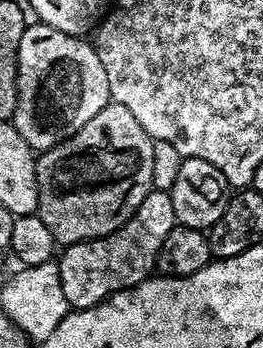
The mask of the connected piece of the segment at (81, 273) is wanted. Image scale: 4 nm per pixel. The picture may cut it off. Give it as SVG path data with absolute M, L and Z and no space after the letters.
M153 190L147 195L145 202L141 202L141 206L137 206L137 210L129 218L129 222L125 222L125 226L121 226L113 234L66 245L62 249L63 257L58 257L57 263L61 274L61 290L65 290L65 298L68 305L75 310L92 308L100 304L102 300L107 300L113 294L117 294L126 288L137 286L143 280L148 279L155 272L157 253L165 243L169 230L173 230L175 226L173 198L170 192Z

